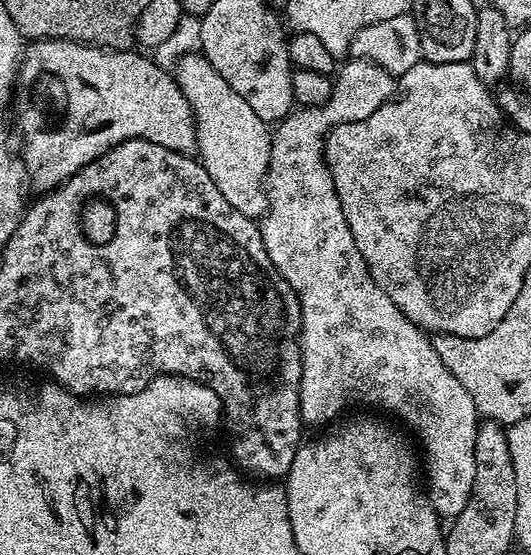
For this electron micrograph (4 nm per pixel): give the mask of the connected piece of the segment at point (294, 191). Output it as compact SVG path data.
M349 58L347 62L348 64L345 67L343 64L335 72L330 101L326 101L320 107L300 107L275 124L272 131L272 148L270 149L268 178L266 180L268 210L264 212L258 223L262 245L266 245L266 253L274 265L274 269L278 269L280 276L300 296L299 340L300 360L302 361L300 422L307 426L309 423L312 427L320 427L323 423L328 423L331 419L338 418L347 407L381 407L382 410L389 411L392 415L397 415L406 426L412 427L413 433L420 438L420 443L424 446L425 453L428 454L425 459L422 459L422 463L423 466L424 463L428 466L428 487L426 483L426 494L429 501L432 502L432 508L435 509L437 515L451 521L456 518L458 513L462 513L462 509L466 509L466 501L470 501L470 493L474 489L474 441L476 440L476 429L478 426L476 406L470 397L470 393L466 393L466 389L462 389L462 381L458 381L458 377L454 377L454 373L450 373L450 369L446 369L446 365L442 365L442 357L438 357L438 353L432 348L431 338L421 331L420 328L415 327L398 309L398 305L394 305L394 301L390 301L390 297L386 297L383 289L374 281L374 277L370 277L366 261L362 257L362 253L358 253L358 245L354 245L354 233L350 233L350 225L346 225L346 217L342 213L342 201L338 201L338 193L334 189L332 174L328 168L328 163L324 159L324 140L328 138L328 133L338 125L346 125L350 121L366 121L366 117L370 117L370 113L374 113L374 109L382 109L382 105L386 105L393 99L398 91L397 80L374 61Z

